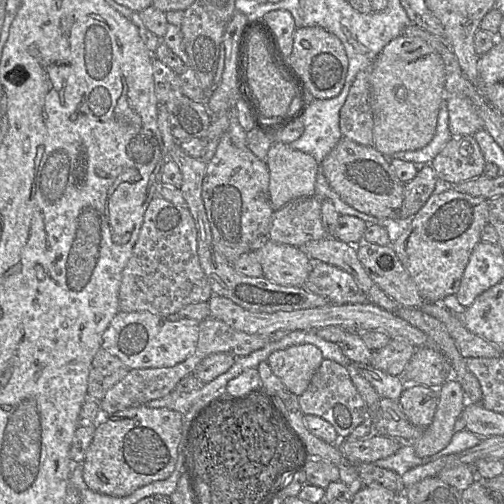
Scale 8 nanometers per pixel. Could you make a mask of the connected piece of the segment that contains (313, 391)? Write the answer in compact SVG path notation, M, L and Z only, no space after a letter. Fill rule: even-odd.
M324 359L313 375L307 389L298 397L304 415L319 417L330 423L340 439L346 439L368 418L368 406L354 383L348 370L342 365Z

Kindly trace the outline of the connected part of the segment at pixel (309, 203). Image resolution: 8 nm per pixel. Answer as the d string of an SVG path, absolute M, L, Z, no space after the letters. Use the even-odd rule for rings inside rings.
M315 195L300 197L276 210L271 220L269 240L299 248L308 241L325 238L321 202Z

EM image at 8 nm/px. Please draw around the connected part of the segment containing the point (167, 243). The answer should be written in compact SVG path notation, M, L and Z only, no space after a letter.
M154 197L145 211L138 239L123 270L118 294L119 311L149 311L168 316L189 304L208 302L212 295L199 263L197 230L191 213L187 207Z

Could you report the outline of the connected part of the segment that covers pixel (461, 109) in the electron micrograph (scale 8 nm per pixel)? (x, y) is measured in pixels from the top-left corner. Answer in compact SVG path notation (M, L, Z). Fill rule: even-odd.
M460 97L447 99L449 130L452 137L473 136L483 129L483 121L469 105Z

